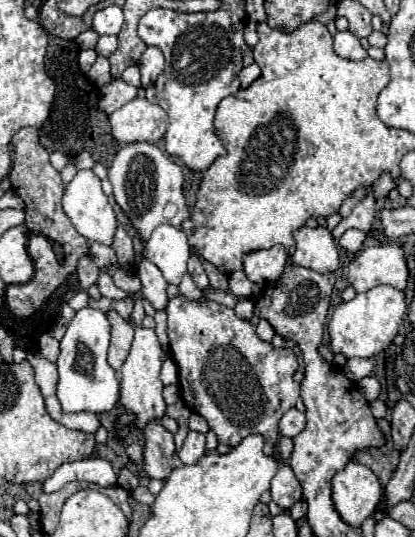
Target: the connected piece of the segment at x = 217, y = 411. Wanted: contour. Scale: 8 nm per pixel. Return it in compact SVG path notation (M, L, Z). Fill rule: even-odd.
M181 295L169 299L169 303L167 303L167 333L169 333L171 357L173 357L173 361L175 361L177 367L179 367L179 389L181 389L181 399L185 401L185 405L187 405L191 411L199 413L199 415L209 423L209 427L215 431L219 443L225 443L225 445L229 445L229 447L235 447L235 445L237 445L243 437L247 437L249 433L259 433L259 435L265 437L265 449L263 449L265 455L275 455L275 447L277 447L277 439L279 439L279 427L277 427L277 425L279 425L279 419L283 417L283 413L289 411L289 409L293 409L293 407L297 407L299 411L305 411L303 401L301 401L301 397L299 397L299 383L293 381L293 373L297 371L297 357L295 357L293 349L273 349L271 343L265 343L265 341L261 341L261 339L257 337L255 325L253 325L251 321L239 319L233 309L227 309L227 307L223 307L223 305L215 303L215 301L207 301L207 299L191 301L191 299L185 299L185 297L181 297Z

